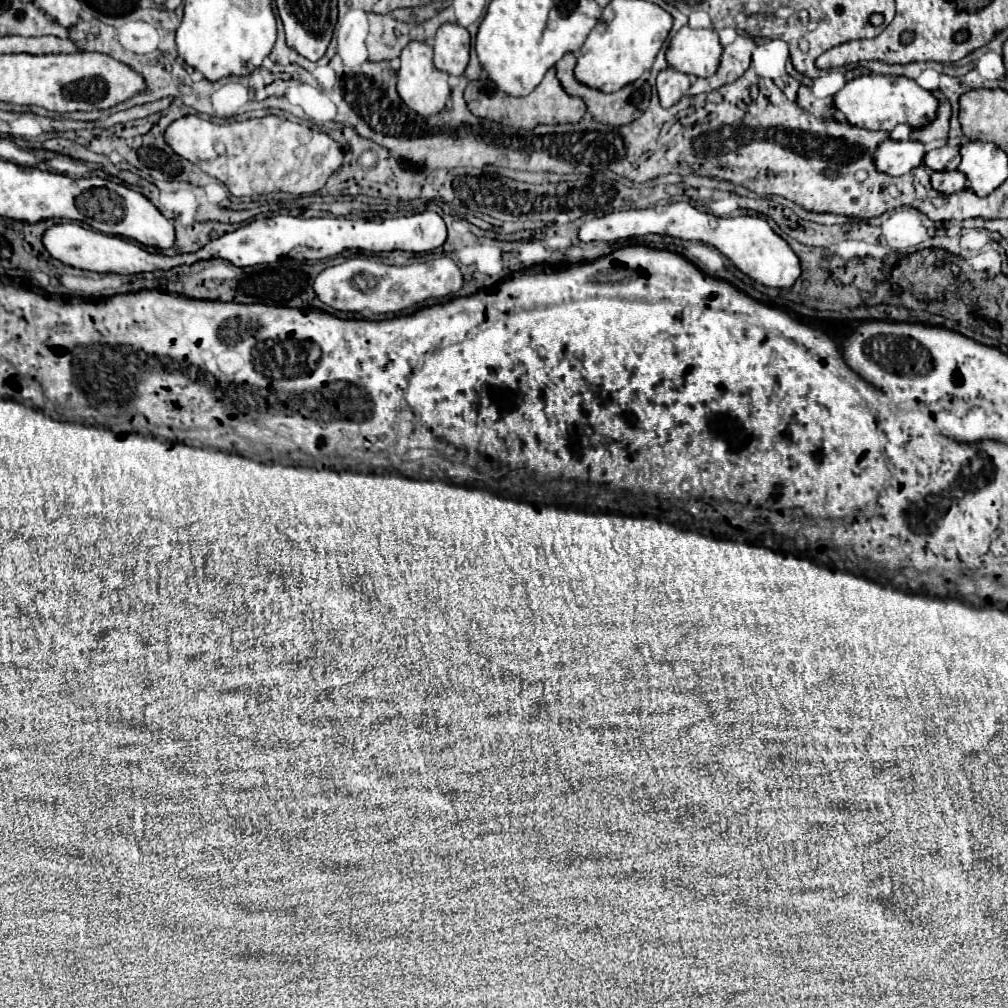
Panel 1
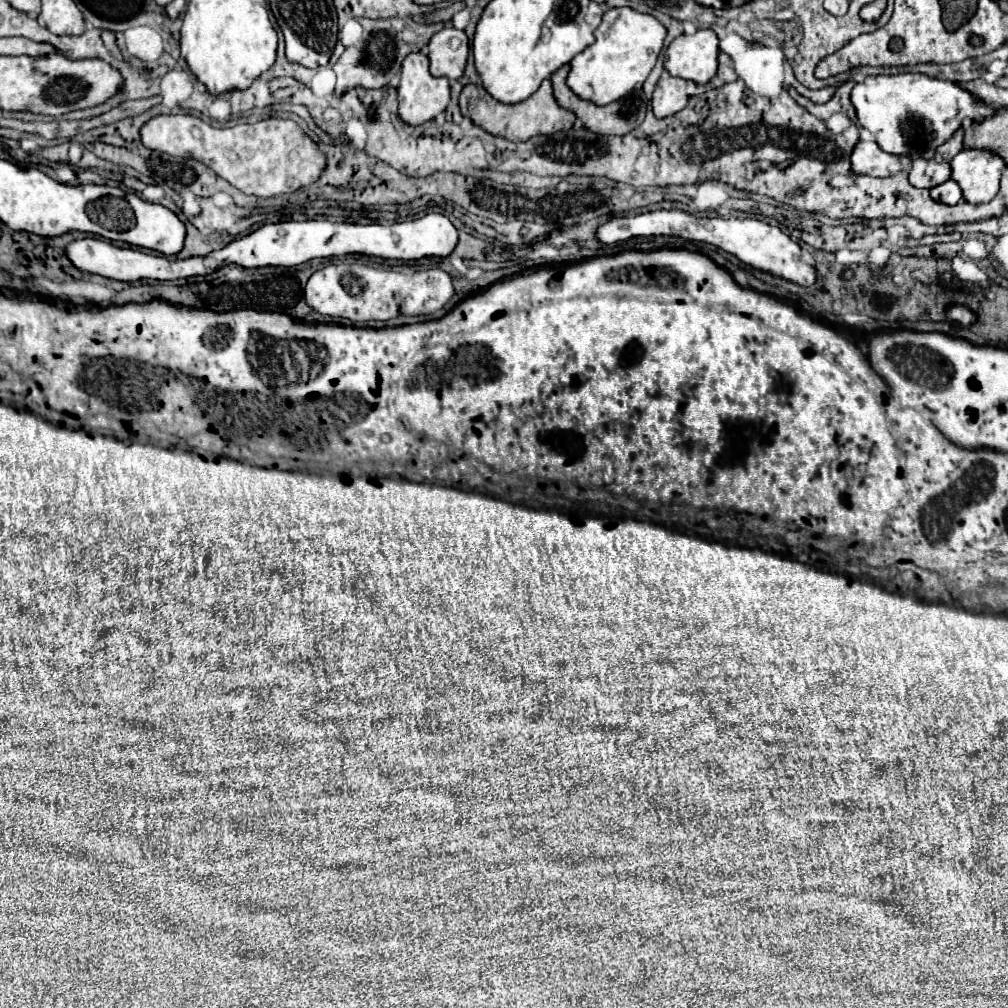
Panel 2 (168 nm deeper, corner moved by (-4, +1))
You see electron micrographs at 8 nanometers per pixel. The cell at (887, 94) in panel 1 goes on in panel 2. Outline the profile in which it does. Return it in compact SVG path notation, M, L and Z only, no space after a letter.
M920 73L866 77L862 83L854 85L852 105L856 109L858 125L874 133L876 143L880 143L884 151L898 155L904 155L906 149L934 149L950 139L966 117L980 121L994 111L988 105L980 105L974 95L960 89L956 83Z

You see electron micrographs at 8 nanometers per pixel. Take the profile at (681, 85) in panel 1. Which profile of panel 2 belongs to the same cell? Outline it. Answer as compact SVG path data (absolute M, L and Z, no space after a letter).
M664 71L656 89L654 89L654 97L652 97L654 115L668 117L668 115L674 115L676 111L682 111L688 103L686 85L688 83L684 79L674 77L674 75Z

